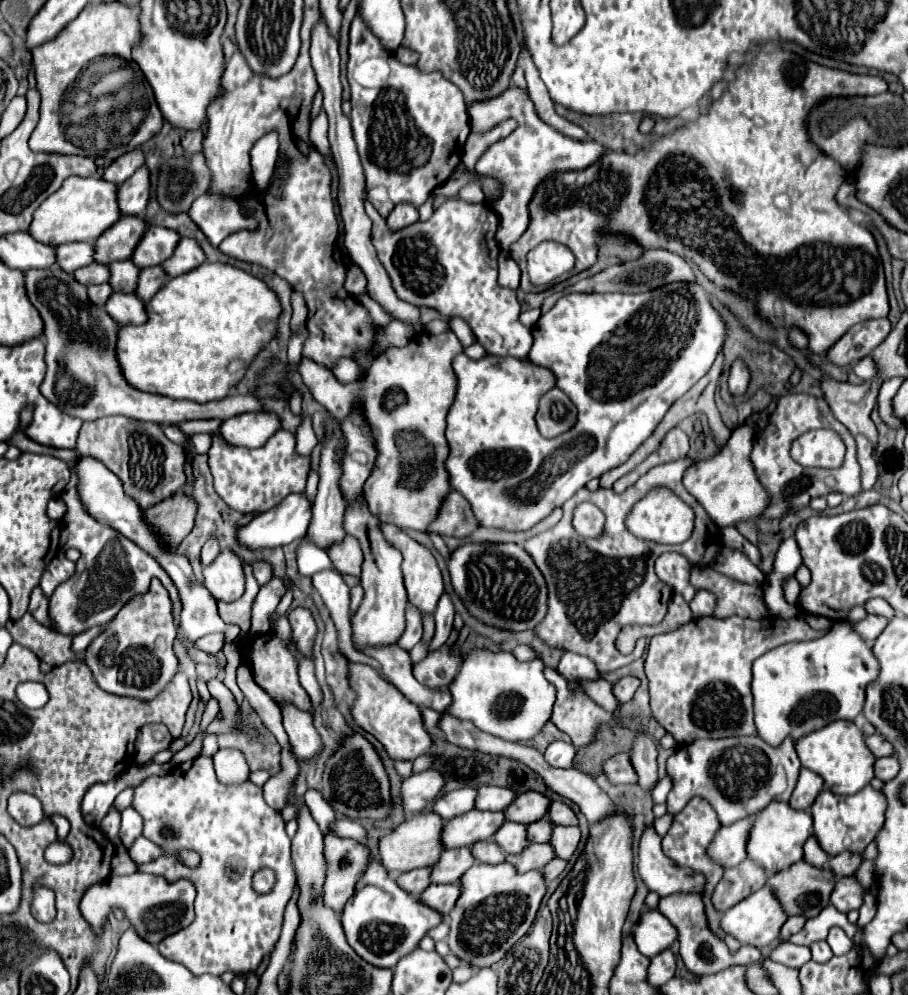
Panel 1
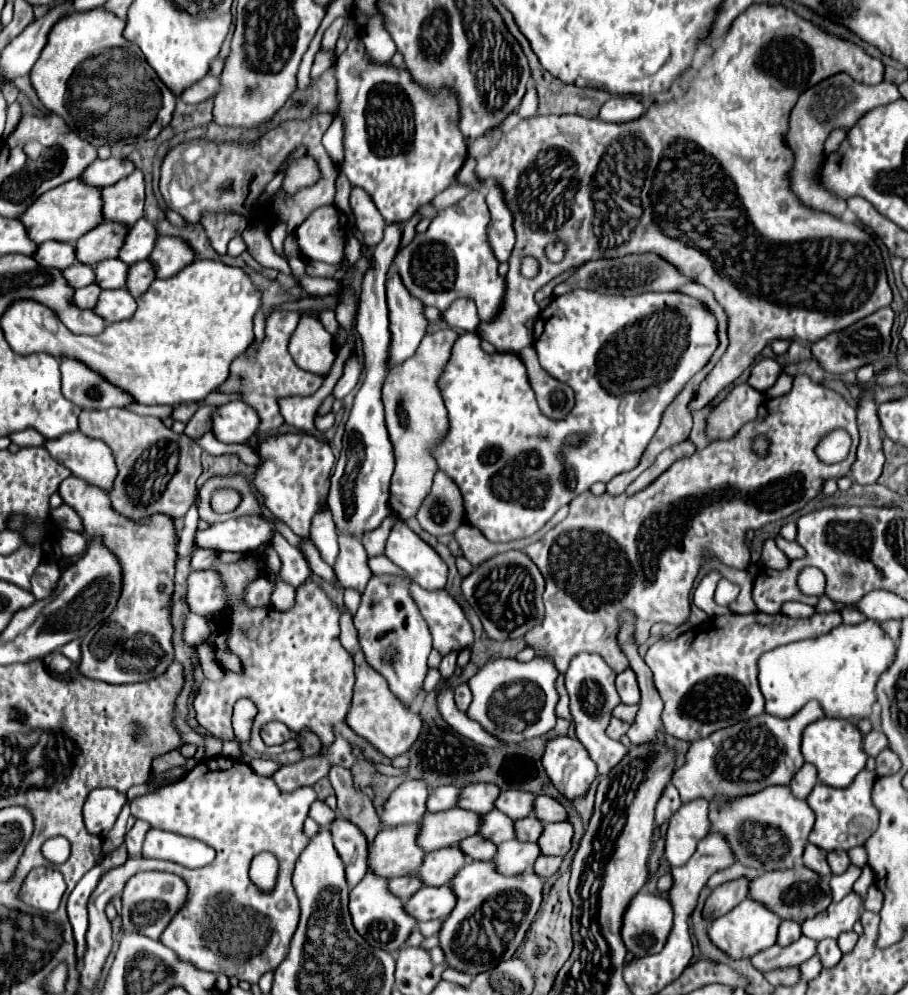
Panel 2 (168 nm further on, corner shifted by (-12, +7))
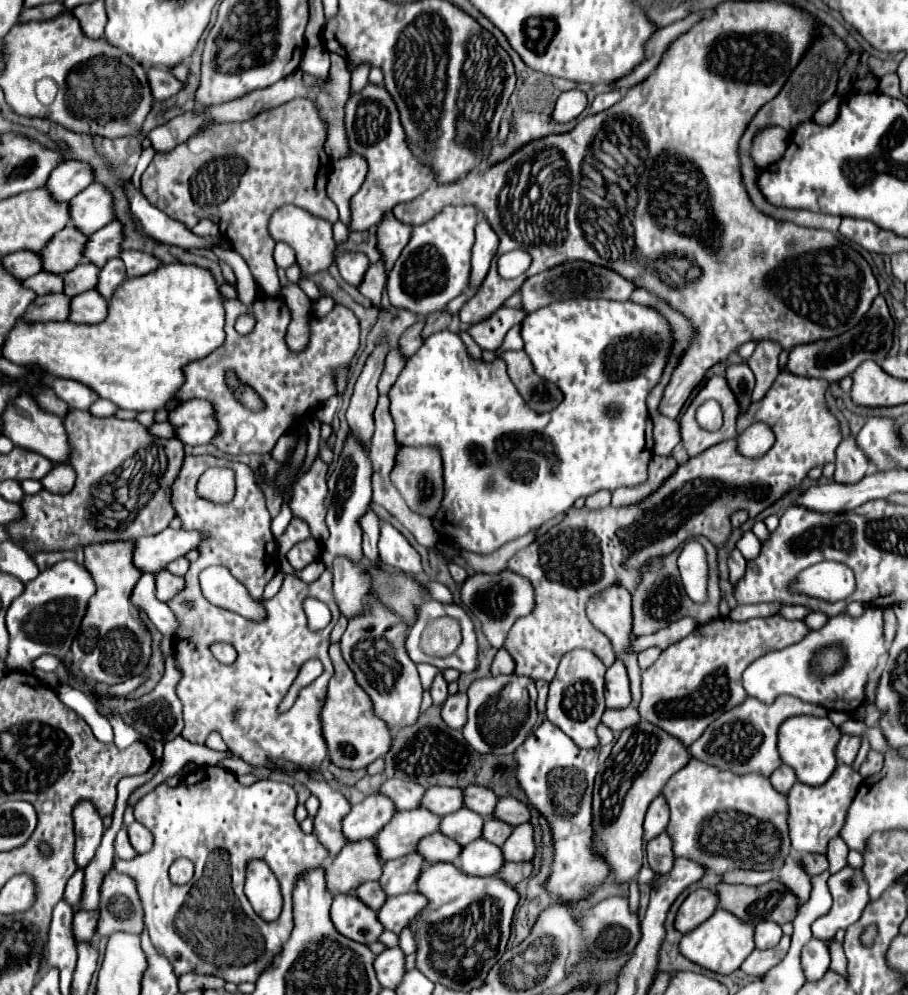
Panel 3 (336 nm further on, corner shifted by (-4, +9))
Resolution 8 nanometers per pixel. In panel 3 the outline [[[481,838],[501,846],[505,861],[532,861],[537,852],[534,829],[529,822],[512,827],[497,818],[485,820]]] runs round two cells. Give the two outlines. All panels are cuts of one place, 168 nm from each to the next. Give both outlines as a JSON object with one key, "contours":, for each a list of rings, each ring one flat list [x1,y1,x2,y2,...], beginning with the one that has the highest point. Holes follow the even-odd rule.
{"contours":[[[492,818,491,820,485,820,481,838,501,846,507,843,512,831,514,831,514,827,506,823,506,821]],[[529,822,514,827,507,843,501,845,505,861,532,861,537,852,537,843,534,840,534,829]]]}

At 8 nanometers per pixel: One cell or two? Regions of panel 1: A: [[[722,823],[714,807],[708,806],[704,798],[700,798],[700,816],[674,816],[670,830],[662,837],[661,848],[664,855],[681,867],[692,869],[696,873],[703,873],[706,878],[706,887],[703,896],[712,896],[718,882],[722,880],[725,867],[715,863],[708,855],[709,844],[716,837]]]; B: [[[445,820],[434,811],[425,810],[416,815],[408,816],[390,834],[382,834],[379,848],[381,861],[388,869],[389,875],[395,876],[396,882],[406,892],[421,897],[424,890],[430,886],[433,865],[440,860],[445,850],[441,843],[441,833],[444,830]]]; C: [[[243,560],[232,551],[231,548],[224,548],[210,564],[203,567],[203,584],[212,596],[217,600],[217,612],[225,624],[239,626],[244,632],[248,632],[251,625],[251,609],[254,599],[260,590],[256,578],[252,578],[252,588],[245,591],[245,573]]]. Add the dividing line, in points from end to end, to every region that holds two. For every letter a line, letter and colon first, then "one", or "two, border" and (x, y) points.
A: one
B: two, border (432, 867), (416, 867), (402, 871), (395, 876)
C: two, border (244, 592), (233, 601), (217, 601)

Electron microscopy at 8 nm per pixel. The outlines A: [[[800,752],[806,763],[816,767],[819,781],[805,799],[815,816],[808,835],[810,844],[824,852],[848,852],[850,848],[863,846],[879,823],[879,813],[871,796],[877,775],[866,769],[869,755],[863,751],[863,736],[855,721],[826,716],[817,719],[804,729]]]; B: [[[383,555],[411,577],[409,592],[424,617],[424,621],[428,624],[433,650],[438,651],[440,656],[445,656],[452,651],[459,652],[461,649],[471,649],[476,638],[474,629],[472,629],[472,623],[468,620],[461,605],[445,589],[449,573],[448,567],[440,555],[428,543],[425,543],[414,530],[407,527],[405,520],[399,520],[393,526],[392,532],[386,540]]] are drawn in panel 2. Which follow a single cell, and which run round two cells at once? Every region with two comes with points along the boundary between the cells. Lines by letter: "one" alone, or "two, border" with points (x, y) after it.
A: two, border (865, 768), (846, 786), (836, 787), (819, 782)
B: two, border (411, 582), (415, 581), (421, 587), (430, 590), (444, 589)

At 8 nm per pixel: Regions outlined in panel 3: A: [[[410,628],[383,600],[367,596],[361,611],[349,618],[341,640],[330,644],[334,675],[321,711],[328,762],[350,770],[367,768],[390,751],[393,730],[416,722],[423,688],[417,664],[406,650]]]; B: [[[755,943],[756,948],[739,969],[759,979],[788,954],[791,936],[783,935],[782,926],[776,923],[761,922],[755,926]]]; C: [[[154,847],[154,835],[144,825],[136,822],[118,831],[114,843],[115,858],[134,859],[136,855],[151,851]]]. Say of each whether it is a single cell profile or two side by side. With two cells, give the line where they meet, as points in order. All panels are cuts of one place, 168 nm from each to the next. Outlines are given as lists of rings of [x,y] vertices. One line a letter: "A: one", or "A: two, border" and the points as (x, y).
A: two, border (340, 641), (341, 655), (345, 663), (371, 699), (373, 710), (392, 730)
B: two, border (783, 935), (774, 946), (764, 949), (756, 948)
C: two, border (127, 829), (129, 842), (138, 853)

